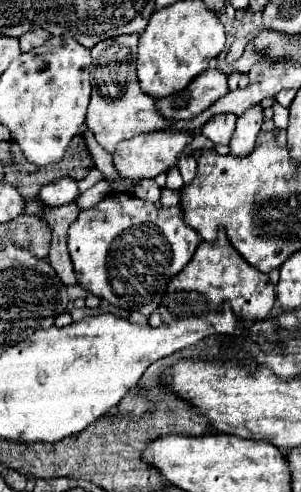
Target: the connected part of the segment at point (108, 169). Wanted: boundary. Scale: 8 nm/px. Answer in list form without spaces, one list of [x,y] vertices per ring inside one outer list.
[[[90,129],[84,131],[84,139],[86,139],[86,147],[88,147],[90,155],[92,155],[94,167],[96,167],[98,171],[102,171],[102,175],[104,175],[108,181],[120,181],[122,177],[118,175],[118,171],[116,171],[114,165],[112,165],[112,155],[106,153],[106,151],[96,143],[94,133],[92,133]]]

